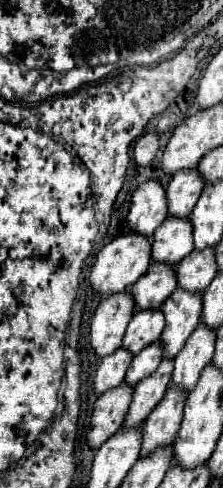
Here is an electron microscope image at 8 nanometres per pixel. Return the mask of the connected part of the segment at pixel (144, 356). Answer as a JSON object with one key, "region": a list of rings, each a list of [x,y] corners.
{"region":[[[152,343],[150,347],[142,349],[130,363],[124,383],[130,387],[136,387],[136,383],[140,383],[144,377],[148,377],[150,373],[156,371],[156,367],[162,361],[162,353],[160,353],[160,343]]]}

